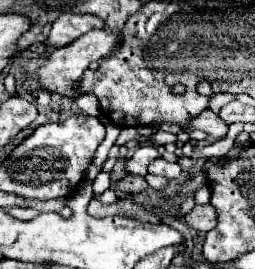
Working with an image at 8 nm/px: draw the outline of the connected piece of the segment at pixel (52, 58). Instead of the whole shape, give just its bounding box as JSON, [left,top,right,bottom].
[39,29,121,97]

